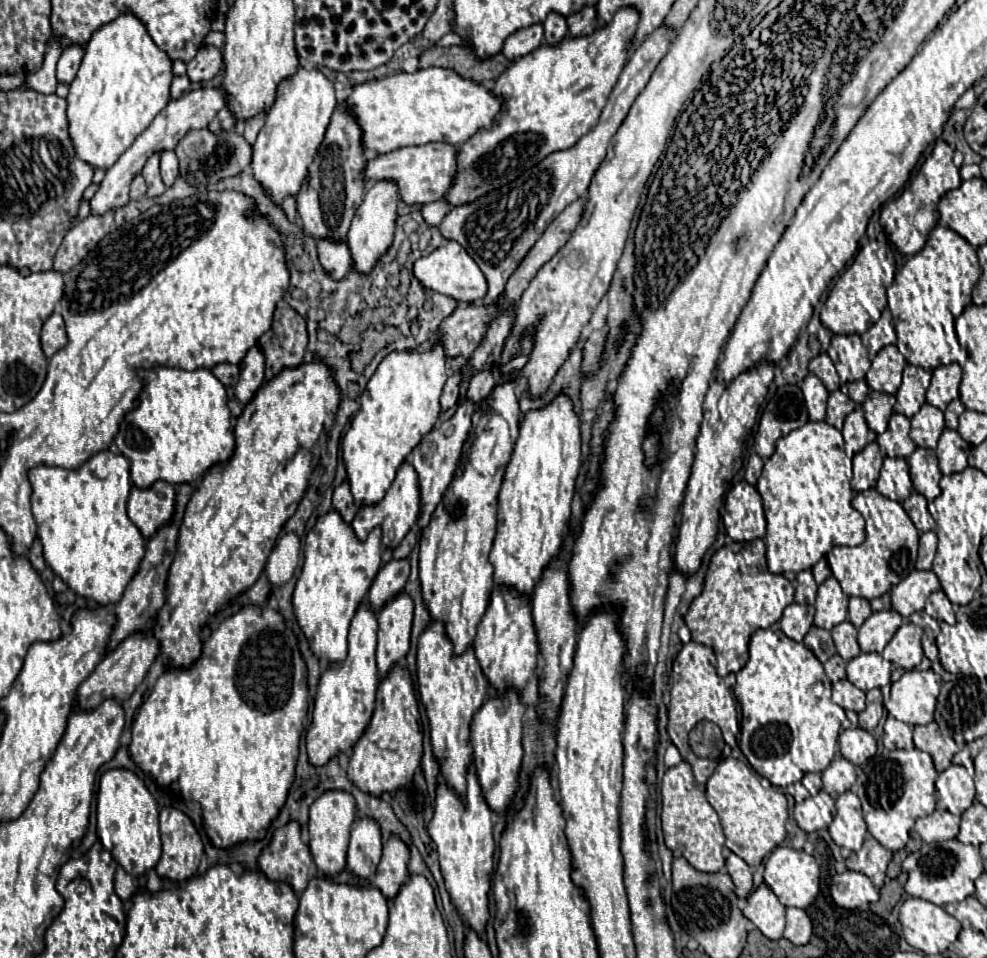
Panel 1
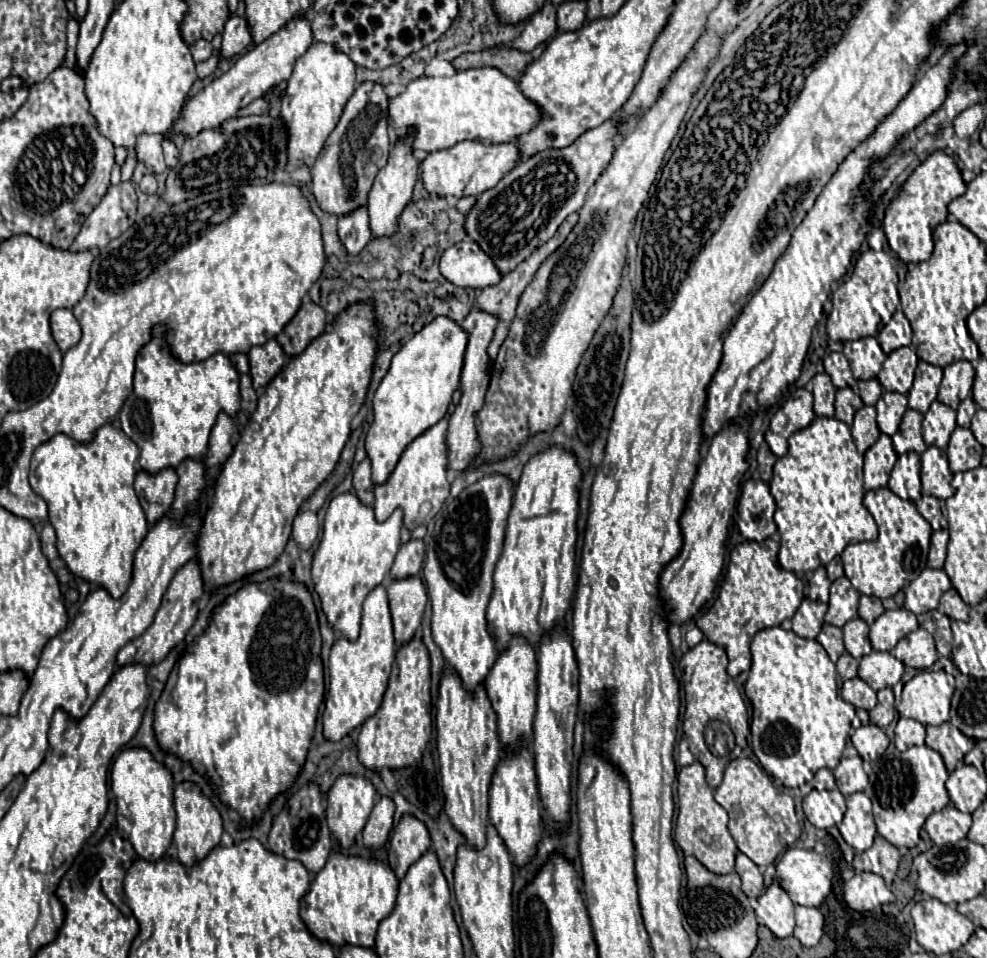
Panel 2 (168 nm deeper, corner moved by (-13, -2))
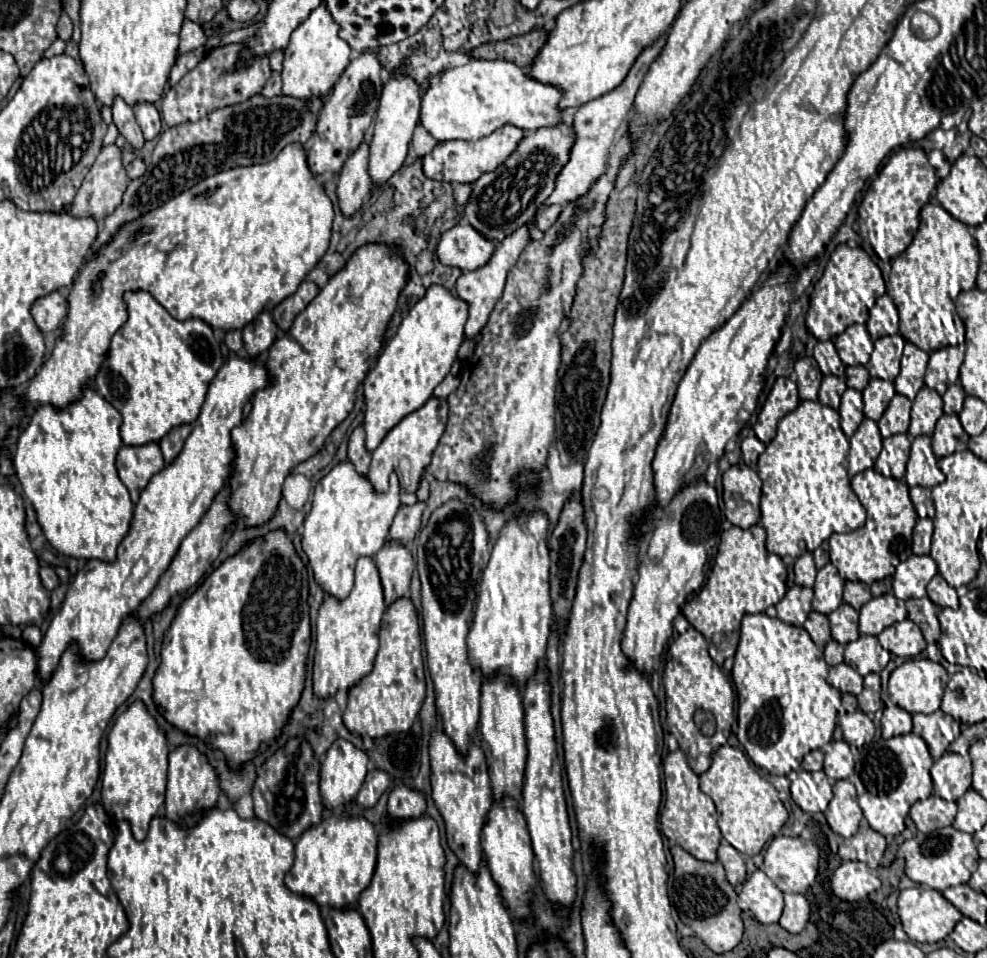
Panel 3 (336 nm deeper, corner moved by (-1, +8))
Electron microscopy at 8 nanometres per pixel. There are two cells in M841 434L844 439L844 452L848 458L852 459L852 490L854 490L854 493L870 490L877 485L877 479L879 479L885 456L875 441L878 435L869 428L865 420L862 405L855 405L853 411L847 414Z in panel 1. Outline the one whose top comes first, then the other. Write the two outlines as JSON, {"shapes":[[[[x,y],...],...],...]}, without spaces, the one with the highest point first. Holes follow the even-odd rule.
{"shapes":[[[[855,405],[853,411],[847,414],[841,434],[844,439],[844,452],[850,459],[878,437],[876,432],[869,428],[862,405]]],[[[876,441],[853,455],[851,487],[854,493],[870,490],[877,485],[884,457]]]]}

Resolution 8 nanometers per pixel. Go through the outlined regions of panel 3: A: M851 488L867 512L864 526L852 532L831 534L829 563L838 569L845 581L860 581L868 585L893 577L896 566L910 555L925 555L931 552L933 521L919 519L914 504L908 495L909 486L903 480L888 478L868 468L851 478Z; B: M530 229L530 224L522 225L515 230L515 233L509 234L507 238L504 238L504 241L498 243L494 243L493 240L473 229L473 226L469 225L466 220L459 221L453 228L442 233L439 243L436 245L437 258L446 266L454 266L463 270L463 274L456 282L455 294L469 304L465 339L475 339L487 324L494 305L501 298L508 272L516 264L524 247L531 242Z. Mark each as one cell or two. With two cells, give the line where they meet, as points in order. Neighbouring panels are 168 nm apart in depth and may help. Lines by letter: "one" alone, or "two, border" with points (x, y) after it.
A: two, border (919, 519), (914, 524), (911, 535), (911, 552), (913, 554)
B: two, border (497, 243), (491, 255), (482, 265), (475, 269), (463, 271)

